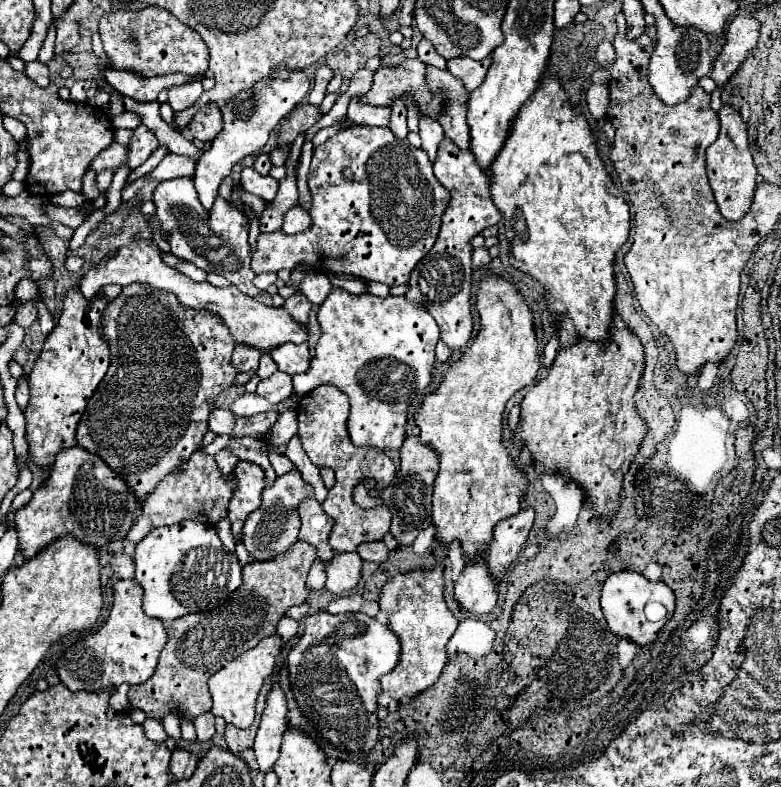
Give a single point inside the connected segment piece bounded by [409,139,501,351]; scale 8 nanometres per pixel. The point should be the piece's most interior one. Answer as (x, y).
(445, 277)

